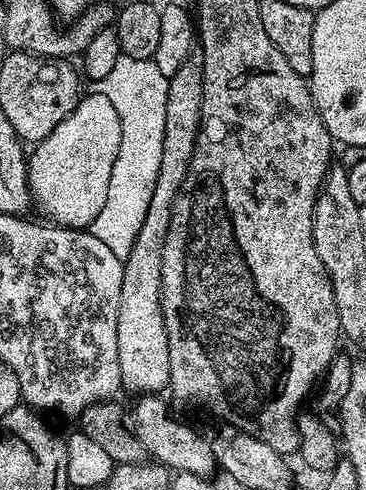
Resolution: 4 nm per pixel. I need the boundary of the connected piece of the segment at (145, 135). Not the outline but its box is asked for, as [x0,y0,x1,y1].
[88,54,170,260]

